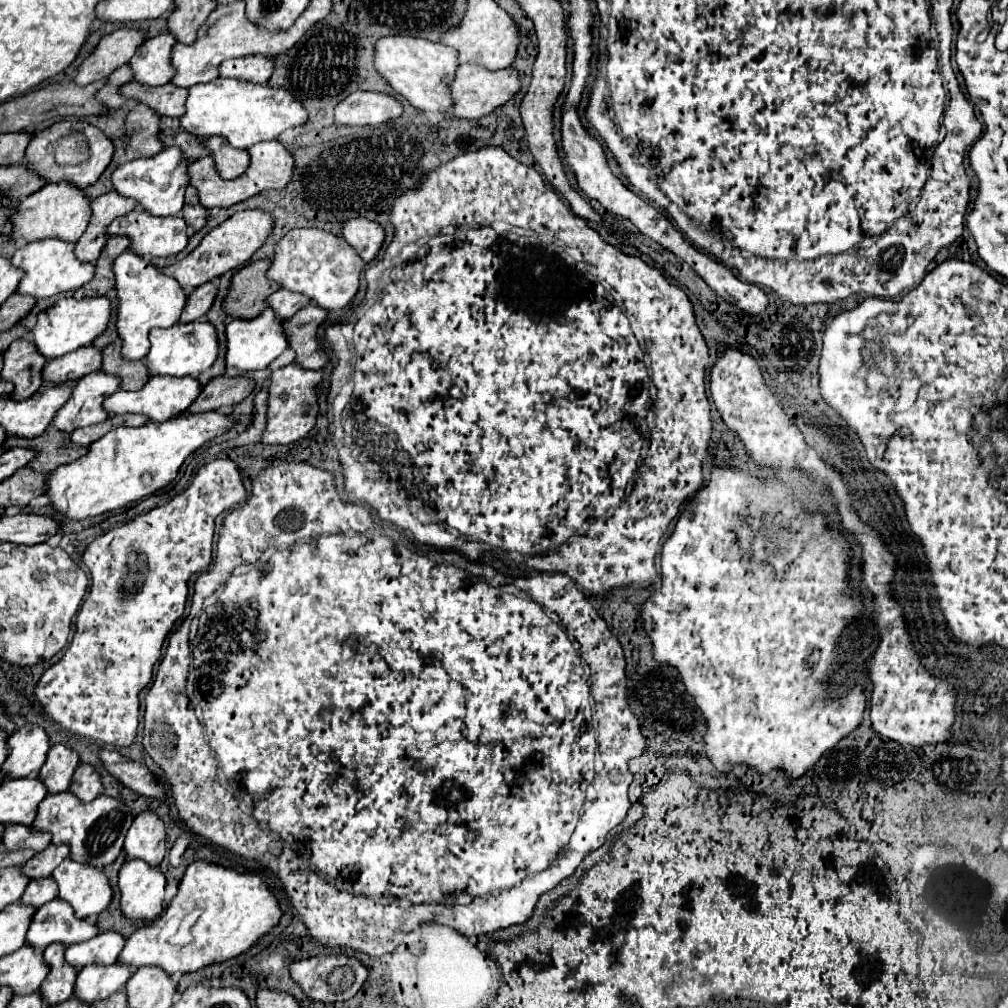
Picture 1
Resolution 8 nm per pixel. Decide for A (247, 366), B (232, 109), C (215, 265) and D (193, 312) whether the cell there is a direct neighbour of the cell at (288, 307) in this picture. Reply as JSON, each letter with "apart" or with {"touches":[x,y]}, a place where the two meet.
{"A":{"touches":[276,313]},"B":"apart","C":"apart","D":"apart"}

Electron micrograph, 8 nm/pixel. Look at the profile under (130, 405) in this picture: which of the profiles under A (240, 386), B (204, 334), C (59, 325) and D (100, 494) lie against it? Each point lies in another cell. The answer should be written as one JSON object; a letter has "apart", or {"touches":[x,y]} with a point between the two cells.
{"A":{"touches":[196,398]},"B":{"touches":[173,375]},"C":"apart","D":{"touches":[163,420]}}

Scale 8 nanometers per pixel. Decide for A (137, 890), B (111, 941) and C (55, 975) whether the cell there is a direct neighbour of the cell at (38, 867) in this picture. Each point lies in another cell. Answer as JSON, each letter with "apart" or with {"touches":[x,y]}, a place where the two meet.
{"A":"apart","B":"apart","C":"apart"}

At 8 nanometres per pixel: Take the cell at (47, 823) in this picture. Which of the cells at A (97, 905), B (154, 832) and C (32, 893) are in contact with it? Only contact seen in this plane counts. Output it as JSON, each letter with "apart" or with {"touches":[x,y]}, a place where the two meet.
{"A":{"touches":[85,864]},"B":{"touches":[126,833]},"C":"apart"}

